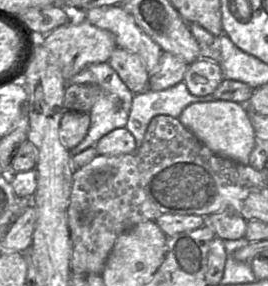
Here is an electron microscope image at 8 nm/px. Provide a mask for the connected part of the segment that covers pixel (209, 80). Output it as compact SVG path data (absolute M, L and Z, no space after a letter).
M201 58L189 65L184 76L187 88L194 96L212 94L223 80L220 64Z

